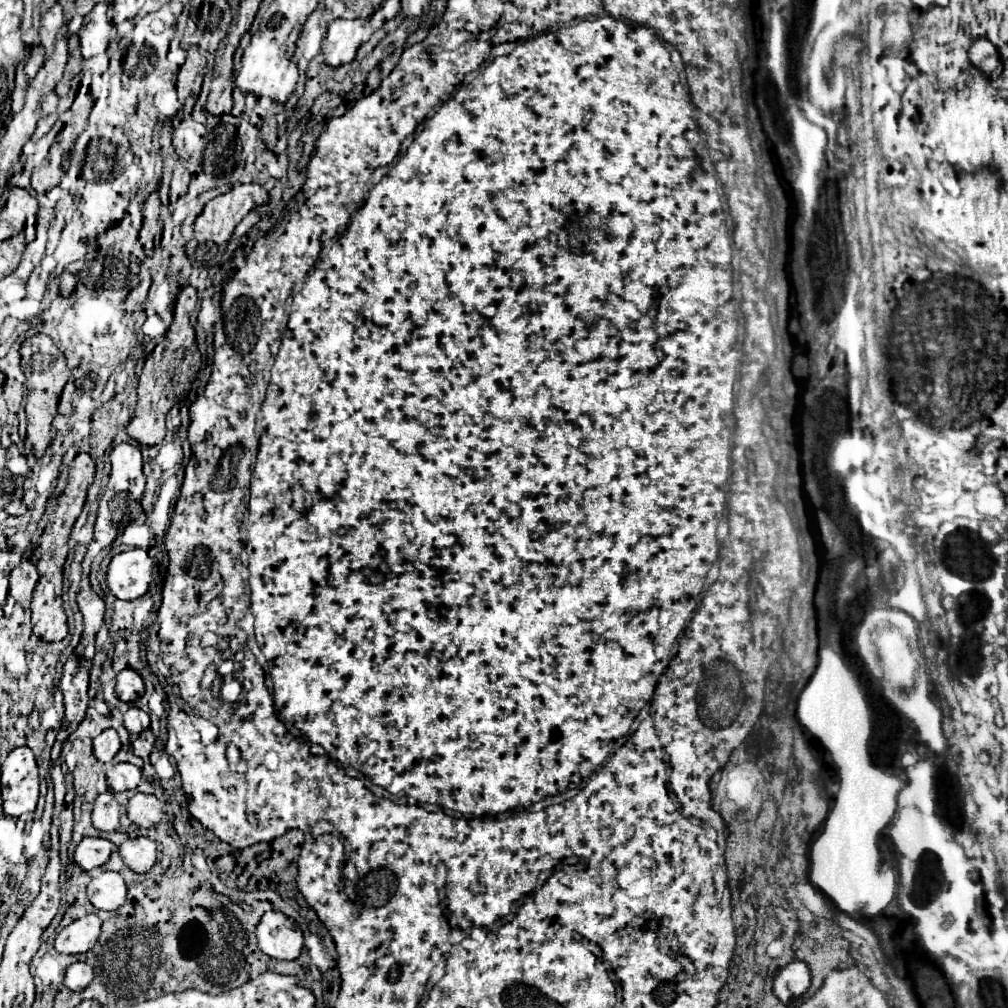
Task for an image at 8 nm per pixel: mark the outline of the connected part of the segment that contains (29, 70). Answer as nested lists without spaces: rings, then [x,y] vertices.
[[[36,45],[36,47],[32,47],[30,59],[26,63],[26,77],[32,79],[42,65],[44,65],[44,49],[42,49],[42,45]]]

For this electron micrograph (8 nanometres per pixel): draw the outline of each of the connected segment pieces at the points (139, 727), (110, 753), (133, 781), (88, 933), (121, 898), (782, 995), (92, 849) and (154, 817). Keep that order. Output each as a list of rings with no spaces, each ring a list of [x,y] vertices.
[[[130,707],[124,715],[124,727],[128,729],[130,735],[138,735],[150,727],[150,717],[138,707]]]
[[[106,729],[94,739],[94,755],[98,761],[108,763],[114,759],[118,751],[120,751],[120,737],[114,729]]]
[[[116,763],[106,771],[106,785],[110,791],[136,789],[140,783],[140,769],[132,763]]]
[[[92,913],[64,927],[54,941],[54,949],[66,955],[78,955],[92,949],[100,935],[100,919]]]
[[[104,871],[88,883],[88,899],[96,909],[114,911],[126,901],[126,883],[120,873]]]
[[[794,959],[792,963],[780,967],[774,975],[774,993],[782,1003],[800,997],[810,987],[810,969],[804,961]]]
[[[86,837],[76,847],[74,859],[76,859],[76,863],[84,871],[92,871],[96,867],[102,867],[110,859],[110,853],[112,851],[114,851],[114,843],[110,843],[108,839],[102,839],[102,837]]]
[[[136,793],[128,801],[128,817],[142,829],[154,827],[162,819],[162,803],[154,795]]]

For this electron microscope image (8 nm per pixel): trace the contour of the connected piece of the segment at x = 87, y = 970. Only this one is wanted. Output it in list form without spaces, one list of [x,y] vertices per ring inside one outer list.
[[[72,963],[68,969],[66,969],[66,979],[64,979],[64,985],[70,989],[70,991],[82,991],[90,985],[94,973],[92,973],[92,967],[86,965],[86,963]]]

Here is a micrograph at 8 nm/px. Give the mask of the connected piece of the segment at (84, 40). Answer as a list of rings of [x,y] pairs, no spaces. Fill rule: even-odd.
[[[98,3],[86,17],[84,25],[78,31],[80,53],[84,59],[100,55],[108,49],[110,41],[116,37],[116,27],[106,17],[108,3]]]

